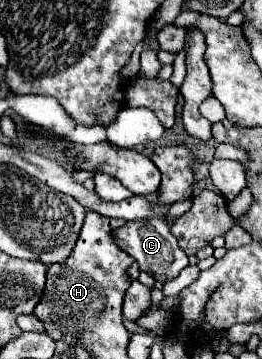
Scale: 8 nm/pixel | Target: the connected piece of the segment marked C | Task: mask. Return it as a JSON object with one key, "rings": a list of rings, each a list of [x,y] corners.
{"rings":[[[160,219],[128,221],[124,227],[114,231],[114,241],[122,251],[126,251],[138,263],[140,271],[152,275],[160,283],[178,277],[180,271],[188,265],[188,255],[180,251],[176,237],[170,233],[170,227],[166,223],[160,223]]]}

